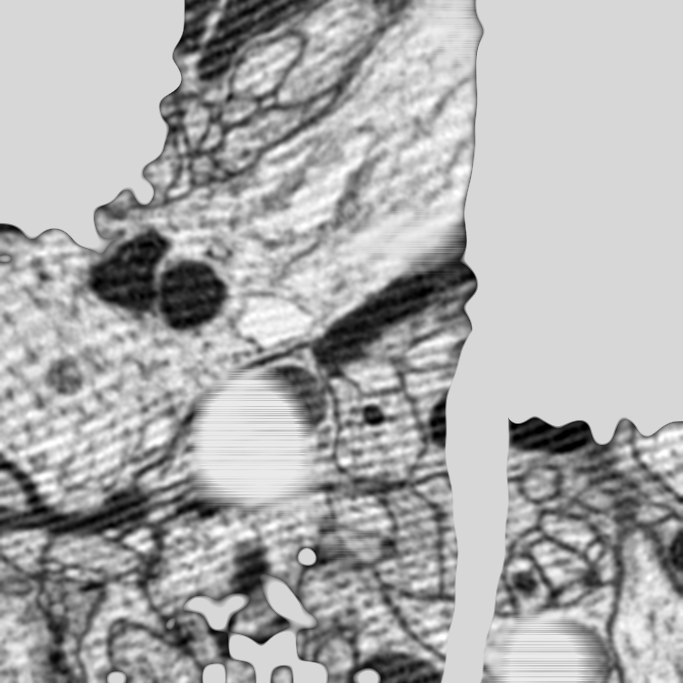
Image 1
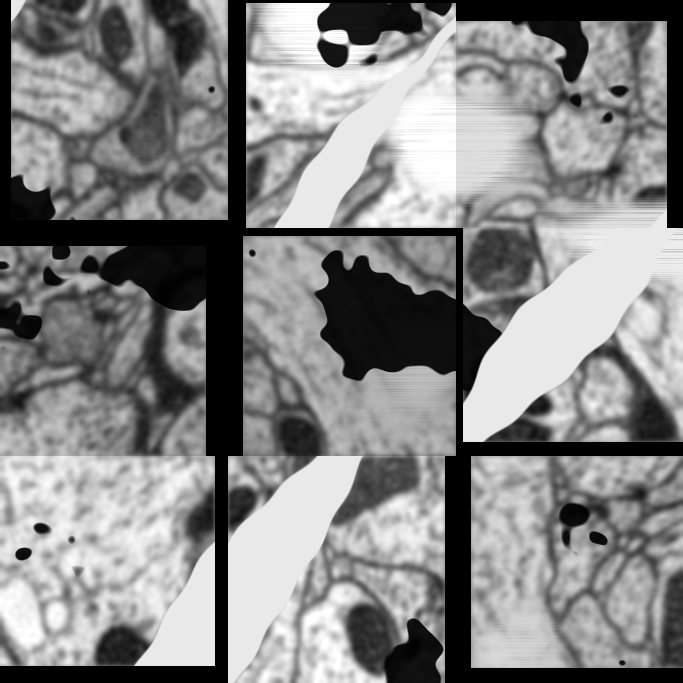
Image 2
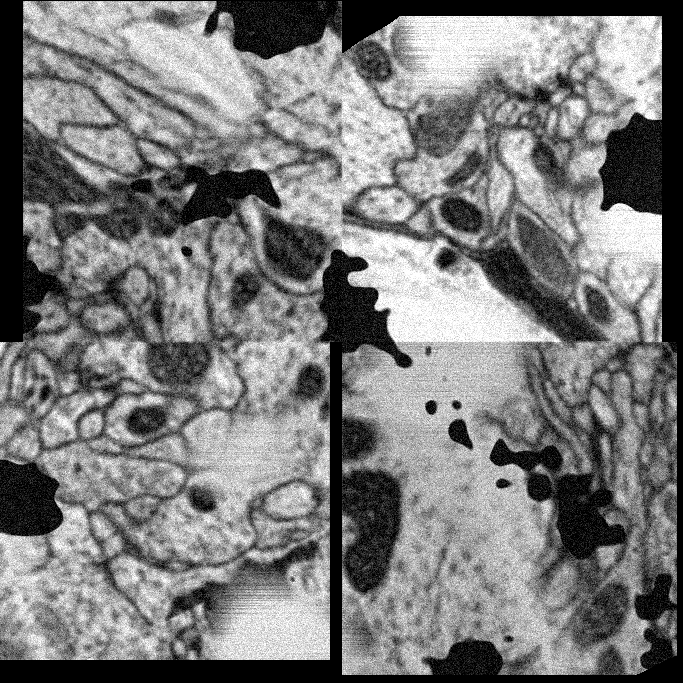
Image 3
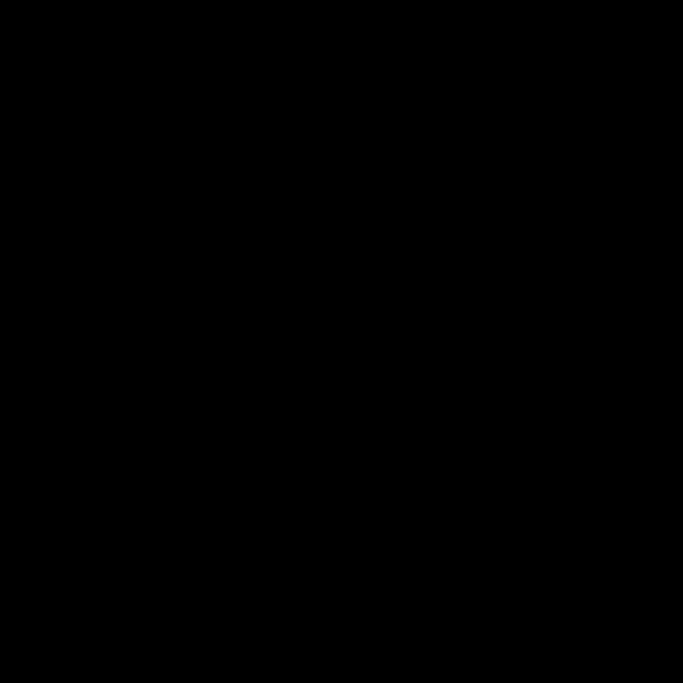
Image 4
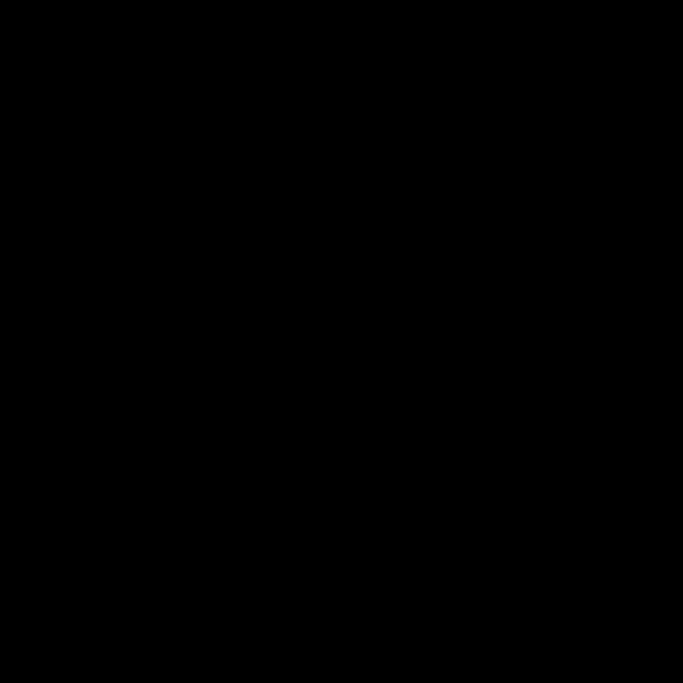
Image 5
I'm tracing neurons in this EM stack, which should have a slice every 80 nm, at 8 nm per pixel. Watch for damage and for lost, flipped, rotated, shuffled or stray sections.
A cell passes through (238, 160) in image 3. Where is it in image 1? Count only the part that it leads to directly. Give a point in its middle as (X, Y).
(196, 117)

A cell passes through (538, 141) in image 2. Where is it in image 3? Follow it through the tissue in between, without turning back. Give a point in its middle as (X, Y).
(78, 475)

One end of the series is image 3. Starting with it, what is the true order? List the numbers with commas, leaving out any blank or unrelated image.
3, 1, 2

